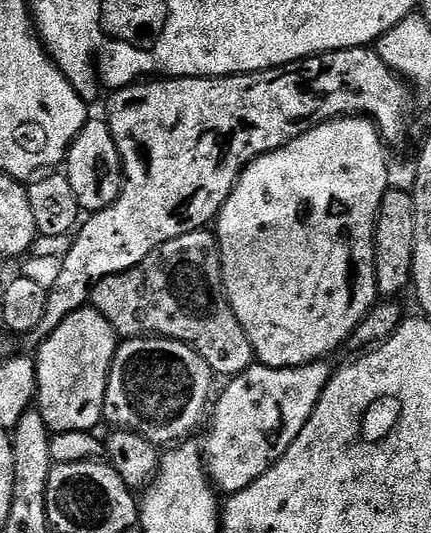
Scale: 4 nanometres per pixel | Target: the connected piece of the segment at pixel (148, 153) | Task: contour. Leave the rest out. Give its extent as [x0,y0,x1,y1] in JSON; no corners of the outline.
[26,47,414,347]

